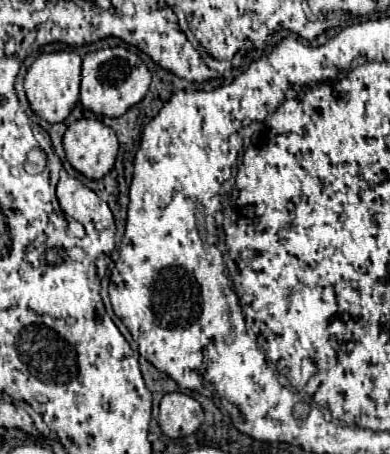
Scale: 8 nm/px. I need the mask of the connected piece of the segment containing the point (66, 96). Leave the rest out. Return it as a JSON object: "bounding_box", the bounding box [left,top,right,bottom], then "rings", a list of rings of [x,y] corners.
{"bounding_box":[25,52,81,124],"rings":[[[53,52],[41,54],[25,76],[25,92],[31,110],[45,122],[57,124],[63,122],[79,100],[79,82],[81,82],[81,58],[75,52]]]}

